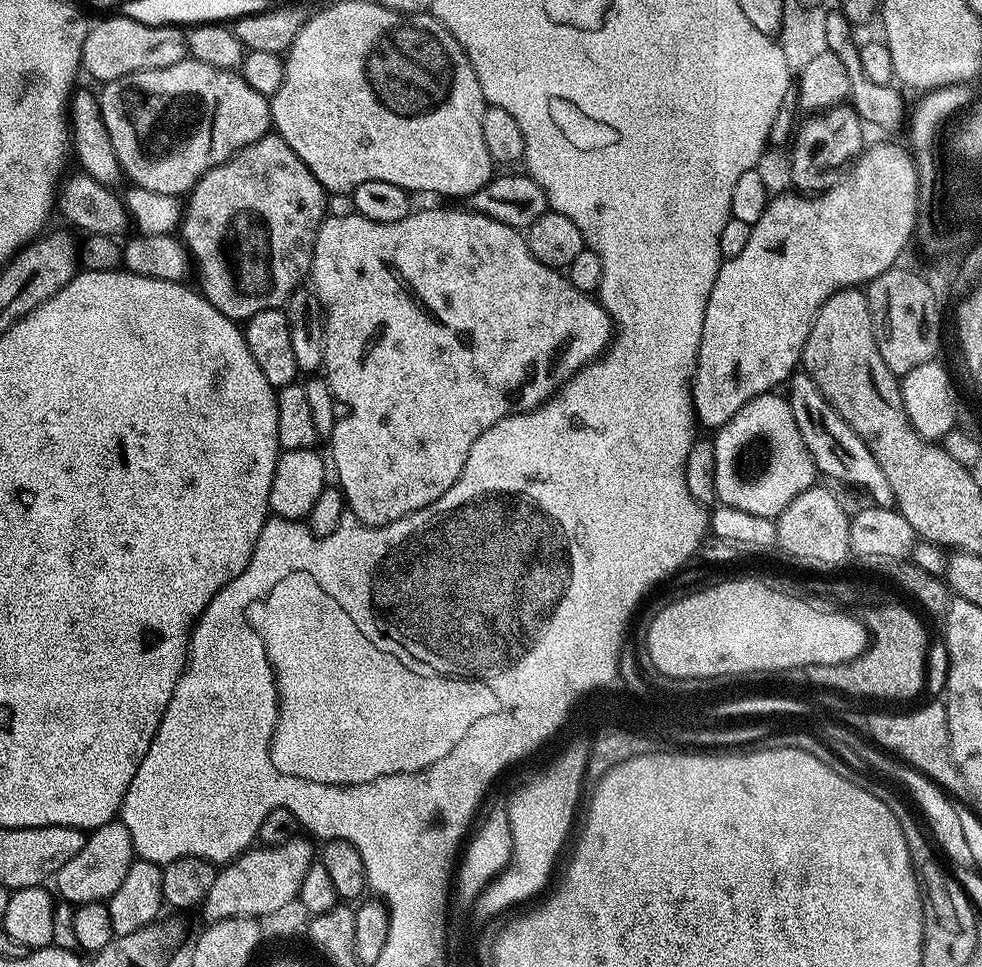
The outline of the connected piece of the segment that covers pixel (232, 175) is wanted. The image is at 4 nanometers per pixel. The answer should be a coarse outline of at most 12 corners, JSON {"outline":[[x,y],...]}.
{"outline":[[278,134],[187,193],[199,291],[247,322],[312,271],[324,187]]}

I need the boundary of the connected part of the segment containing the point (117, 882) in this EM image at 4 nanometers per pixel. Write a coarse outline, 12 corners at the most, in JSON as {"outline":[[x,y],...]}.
{"outline":[[120,819],[93,828],[56,872],[73,906],[107,902],[133,859]]}

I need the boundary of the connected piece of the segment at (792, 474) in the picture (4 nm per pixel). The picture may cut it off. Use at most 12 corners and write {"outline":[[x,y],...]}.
{"outline":[[755,396],[715,433],[716,498],[780,515],[817,483],[789,401]]}

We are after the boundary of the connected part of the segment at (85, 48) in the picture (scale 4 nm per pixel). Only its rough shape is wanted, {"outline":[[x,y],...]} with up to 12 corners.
{"outline":[[112,14],[84,33],[82,68],[99,82],[188,56],[177,25]]}

